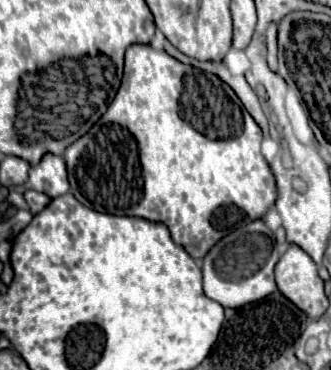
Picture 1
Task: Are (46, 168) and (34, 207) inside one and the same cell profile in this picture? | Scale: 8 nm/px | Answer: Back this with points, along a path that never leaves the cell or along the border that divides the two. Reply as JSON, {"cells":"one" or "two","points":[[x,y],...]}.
{"cells":"two","points":[[23,188],[34,189],[36,192],[41,192],[45,195],[48,195],[51,199]]}

